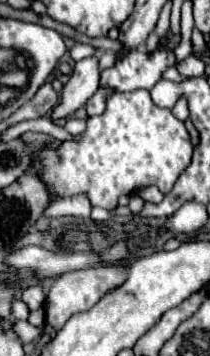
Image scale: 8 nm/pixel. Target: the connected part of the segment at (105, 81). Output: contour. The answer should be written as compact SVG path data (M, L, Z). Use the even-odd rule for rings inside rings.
M159 45L153 53L147 53L147 51L131 51L127 57L123 57L111 69L101 71L99 89L87 101L87 115L89 117L103 115L105 113L105 107L107 107L107 97L111 97L111 93L117 93L117 91L135 91L135 89L153 89L153 85L163 79L165 69L169 69L173 65L175 65L175 53L167 45Z

